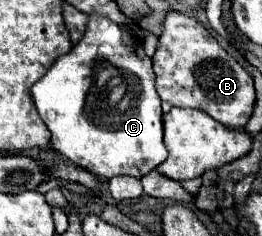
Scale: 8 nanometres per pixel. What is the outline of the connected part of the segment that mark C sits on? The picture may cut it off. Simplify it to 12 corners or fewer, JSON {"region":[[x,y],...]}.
{"region":[[106,16],[30,88],[100,178],[164,162],[152,60]]}

